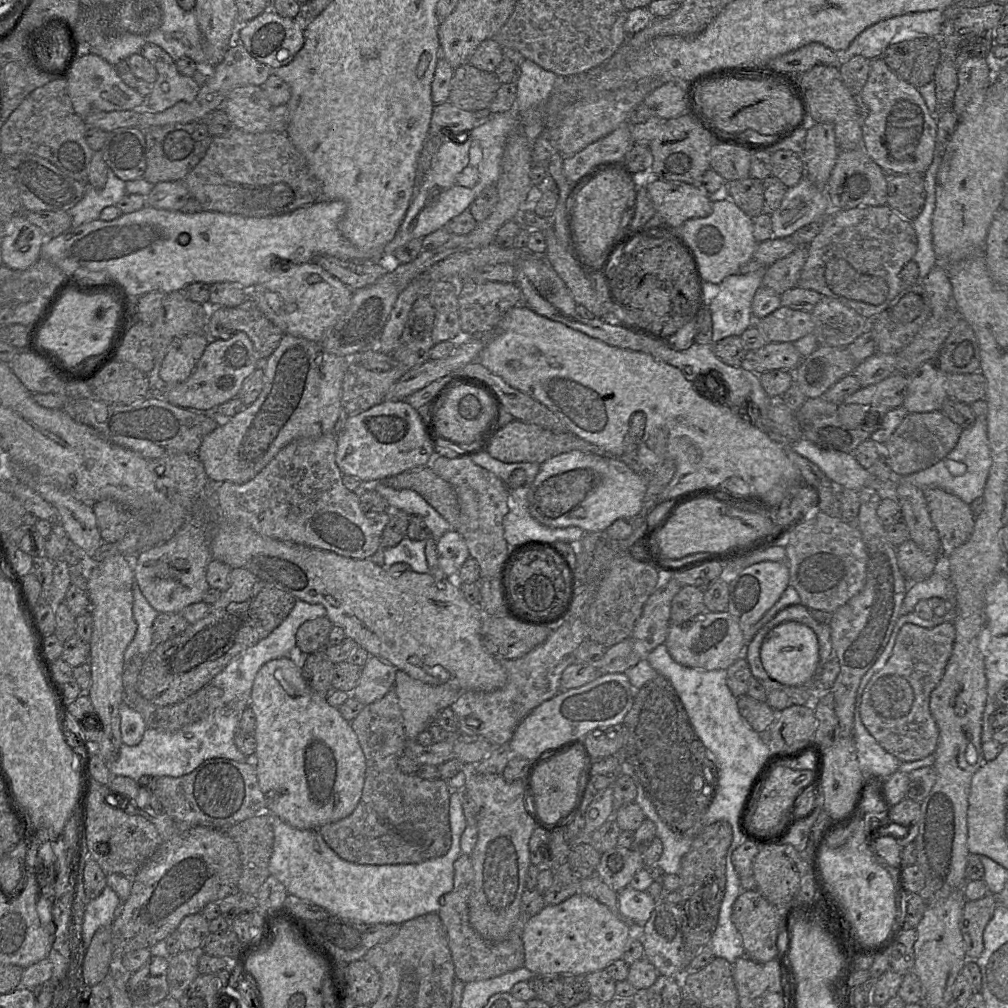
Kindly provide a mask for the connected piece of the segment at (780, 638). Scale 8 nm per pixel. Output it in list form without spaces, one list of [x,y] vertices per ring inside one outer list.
[[[797,622],[782,623],[764,638],[760,658],[769,677],[787,686],[803,686],[810,682],[818,668],[819,644],[814,631]]]

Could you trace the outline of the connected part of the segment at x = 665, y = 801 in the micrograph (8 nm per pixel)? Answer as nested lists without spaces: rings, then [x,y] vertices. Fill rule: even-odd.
[[[658,674],[654,679],[647,682],[643,687],[636,691],[634,703],[621,725],[621,736],[623,737],[622,751],[618,755],[623,759],[634,771],[634,778],[637,778],[641,786],[643,787],[645,796],[651,802],[656,813],[660,819],[676,834],[683,836],[696,836],[702,829],[702,818],[706,813],[714,793],[716,791],[718,783],[718,769],[715,767],[715,760],[713,759],[709,750],[705,747],[703,742],[696,735],[693,726],[689,720],[687,712],[672,684],[667,678]]]

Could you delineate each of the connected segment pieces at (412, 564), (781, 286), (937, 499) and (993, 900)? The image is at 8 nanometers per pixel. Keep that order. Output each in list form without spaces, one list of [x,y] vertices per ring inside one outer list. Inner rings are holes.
[[[404,537],[396,546],[378,550],[369,558],[380,566],[391,566],[394,563],[406,563],[410,570],[417,573],[428,573],[430,569],[425,556],[426,540],[412,540]]]
[[[807,246],[798,247],[793,253],[766,268],[762,286],[781,295],[797,286],[801,270],[808,257]]]
[[[940,488],[924,490],[930,518],[942,543],[942,553],[949,553],[971,537],[975,516],[970,505]]]
[[[987,894],[978,900],[966,900],[960,930],[968,960],[976,960],[984,950],[983,934],[999,905],[997,895]]]

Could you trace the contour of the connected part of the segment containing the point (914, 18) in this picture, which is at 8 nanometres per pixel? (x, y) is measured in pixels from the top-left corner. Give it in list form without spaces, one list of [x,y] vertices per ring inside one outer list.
[[[939,10],[905,14],[882,20],[867,28],[851,43],[849,48],[839,54],[839,64],[843,64],[855,56],[863,56],[869,60],[882,57],[891,45],[919,38],[940,38],[944,23],[944,14]]]

